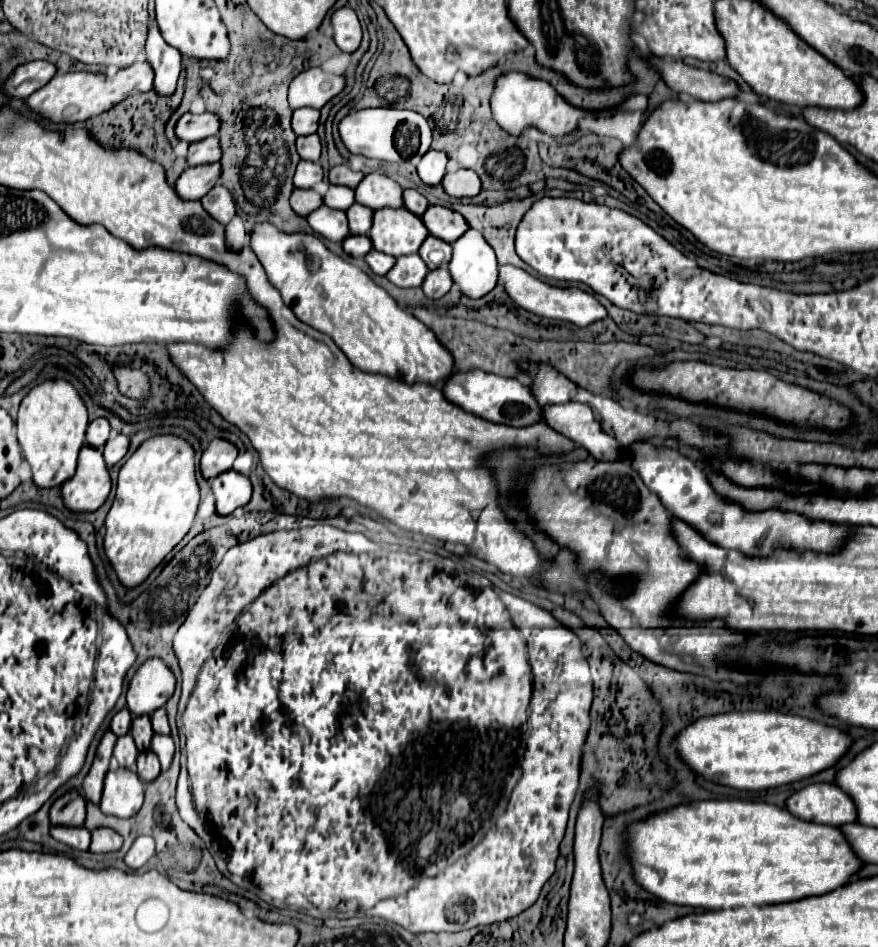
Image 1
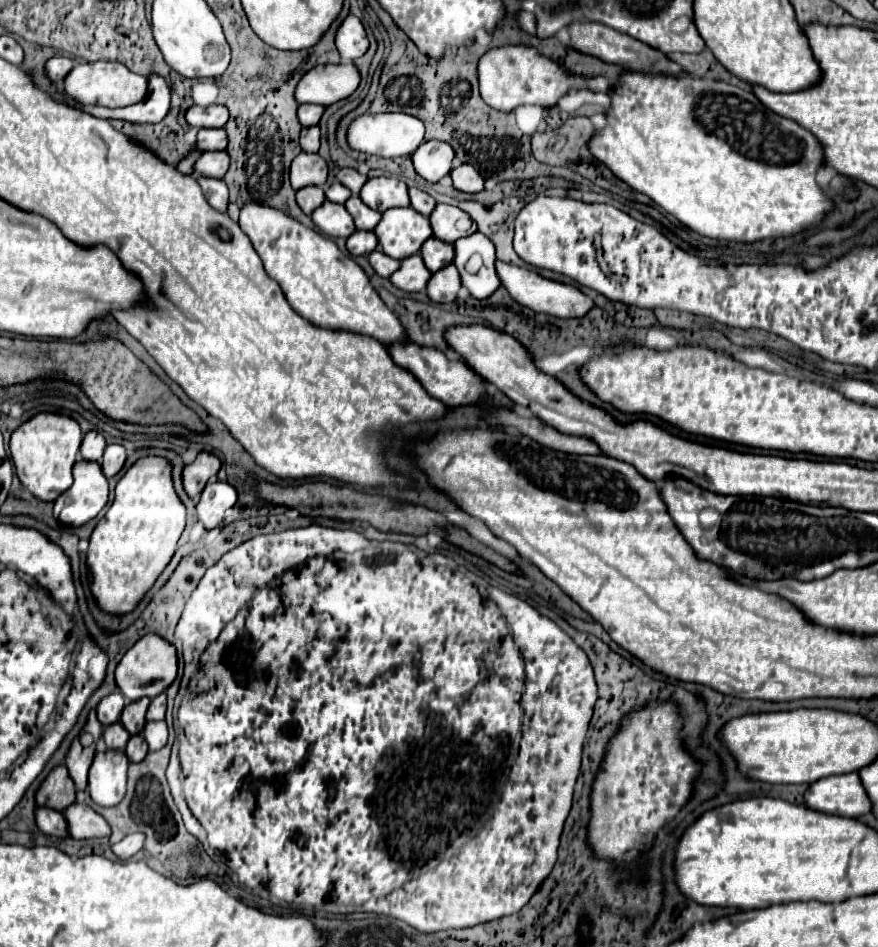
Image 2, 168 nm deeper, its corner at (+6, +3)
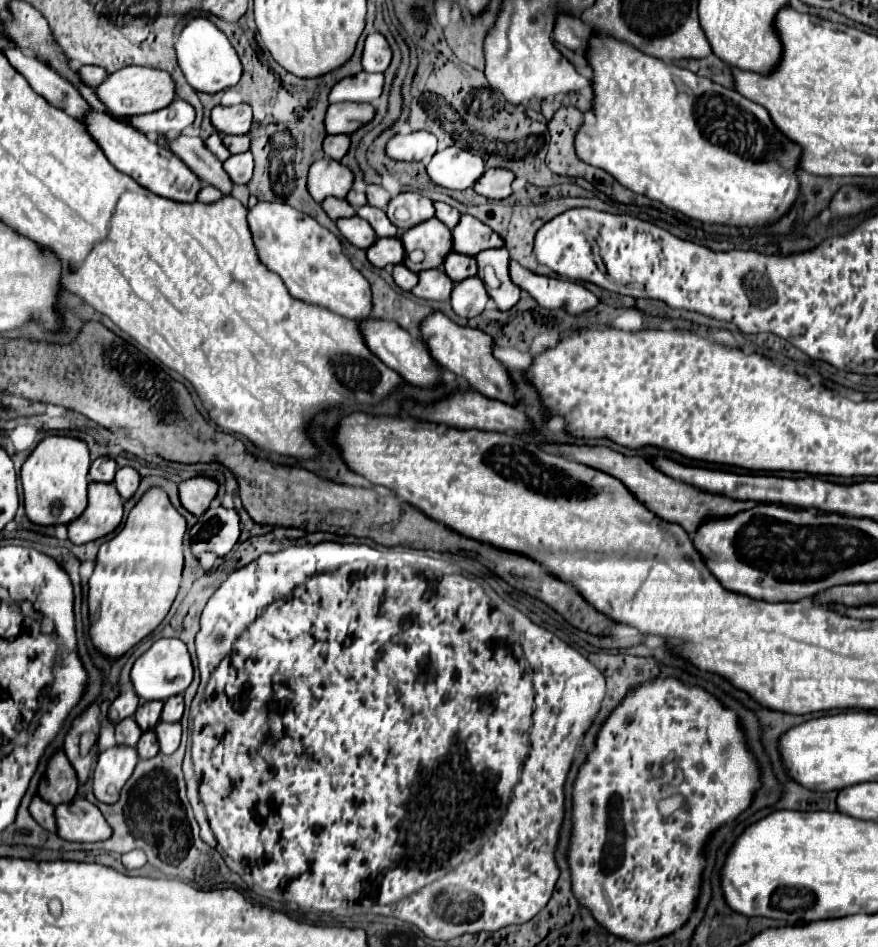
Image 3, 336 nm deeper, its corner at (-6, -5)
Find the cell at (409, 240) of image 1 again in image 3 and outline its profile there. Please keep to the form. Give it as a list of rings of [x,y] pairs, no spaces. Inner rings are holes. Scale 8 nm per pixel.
[[[428,219],[412,229],[408,229],[402,235],[402,243],[406,253],[412,253],[414,249],[422,249],[426,253],[426,259],[422,263],[412,263],[408,257],[404,265],[420,273],[424,269],[436,269],[444,263],[446,255],[452,251],[452,231],[438,219]]]

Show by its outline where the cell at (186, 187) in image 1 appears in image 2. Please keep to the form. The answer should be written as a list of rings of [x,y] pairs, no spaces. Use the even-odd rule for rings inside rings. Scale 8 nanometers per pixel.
[[[226,151],[202,153],[194,163],[194,177],[222,179],[224,173],[228,171],[228,163],[230,163],[230,157]]]

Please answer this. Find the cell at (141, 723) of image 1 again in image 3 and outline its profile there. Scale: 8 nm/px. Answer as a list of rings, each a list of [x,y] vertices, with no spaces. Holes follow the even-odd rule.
[[[146,701],[136,709],[134,719],[136,719],[136,723],[140,725],[142,731],[148,731],[148,729],[156,727],[156,723],[160,721],[162,707],[164,707],[164,701]]]

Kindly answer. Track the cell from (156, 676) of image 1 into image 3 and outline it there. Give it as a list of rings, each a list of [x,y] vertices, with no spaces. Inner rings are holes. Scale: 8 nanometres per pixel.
[[[158,639],[146,653],[142,653],[130,673],[134,681],[134,691],[144,701],[166,701],[172,695],[178,695],[186,691],[186,687],[192,683],[194,669],[190,661],[190,653],[186,645],[180,639]]]

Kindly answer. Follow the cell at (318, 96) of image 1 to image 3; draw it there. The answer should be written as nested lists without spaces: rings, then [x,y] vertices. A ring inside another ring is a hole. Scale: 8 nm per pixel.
[[[358,73],[354,77],[346,77],[334,85],[330,93],[330,103],[340,101],[374,101],[382,95],[384,75],[382,73]]]

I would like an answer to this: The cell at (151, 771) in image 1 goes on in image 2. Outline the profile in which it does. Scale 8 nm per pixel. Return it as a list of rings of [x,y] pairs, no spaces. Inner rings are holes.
[[[142,735],[130,737],[124,753],[126,753],[126,757],[128,757],[132,763],[140,763],[140,761],[144,761],[144,757],[148,755],[148,743],[144,741]]]

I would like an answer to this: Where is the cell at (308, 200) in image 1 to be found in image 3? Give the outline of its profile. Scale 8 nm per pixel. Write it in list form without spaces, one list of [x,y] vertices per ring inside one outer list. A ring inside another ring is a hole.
[[[328,197],[328,201],[322,203],[324,211],[328,213],[330,219],[340,219],[340,217],[354,217],[356,209],[346,201],[346,199],[336,199],[336,197]]]

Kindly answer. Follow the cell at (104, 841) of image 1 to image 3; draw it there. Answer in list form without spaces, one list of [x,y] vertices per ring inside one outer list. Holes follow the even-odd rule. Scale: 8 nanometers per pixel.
[[[74,799],[68,805],[56,805],[56,833],[66,841],[104,841],[112,833],[100,809],[86,799]]]

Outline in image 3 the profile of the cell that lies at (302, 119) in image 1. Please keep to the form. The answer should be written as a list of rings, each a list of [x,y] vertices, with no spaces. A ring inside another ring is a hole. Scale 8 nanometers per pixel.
[[[350,101],[332,103],[326,113],[326,131],[332,135],[336,133],[352,135],[362,127],[362,123],[374,119],[374,115],[376,109],[370,103],[350,103]]]

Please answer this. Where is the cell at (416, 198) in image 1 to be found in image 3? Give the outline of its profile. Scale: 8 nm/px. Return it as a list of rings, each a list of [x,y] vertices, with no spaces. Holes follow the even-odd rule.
[[[434,203],[434,207],[436,207],[436,217],[438,217],[448,229],[454,229],[454,227],[458,225],[460,215],[462,215],[458,209],[454,209],[454,207],[446,205],[446,203]]]

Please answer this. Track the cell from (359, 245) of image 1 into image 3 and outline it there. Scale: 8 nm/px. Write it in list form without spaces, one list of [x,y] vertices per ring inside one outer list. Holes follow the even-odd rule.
[[[382,237],[368,251],[368,261],[382,269],[386,265],[398,265],[404,261],[404,245],[398,237]]]

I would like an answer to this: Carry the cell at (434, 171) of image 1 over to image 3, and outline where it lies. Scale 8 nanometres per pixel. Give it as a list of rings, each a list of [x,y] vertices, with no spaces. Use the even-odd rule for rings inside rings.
[[[458,147],[438,151],[426,165],[426,169],[430,179],[440,187],[460,191],[472,187],[486,171],[482,157]]]

